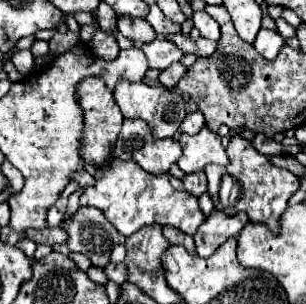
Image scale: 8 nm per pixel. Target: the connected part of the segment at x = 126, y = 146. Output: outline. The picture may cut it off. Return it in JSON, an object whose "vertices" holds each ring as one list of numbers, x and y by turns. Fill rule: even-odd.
{"vertices":[[124,119,114,155,124,161,136,161,150,173,164,173,178,161,182,147,176,139,156,139,146,121]]}

